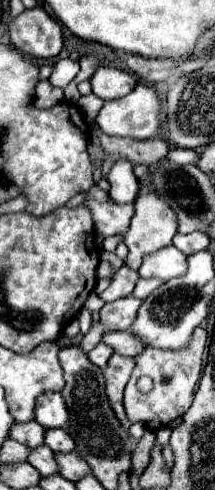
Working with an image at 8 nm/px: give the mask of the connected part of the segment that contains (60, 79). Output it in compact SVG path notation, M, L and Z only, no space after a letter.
M60 59L58 63L54 63L54 71L52 71L52 75L50 75L48 81L50 81L54 87L64 89L64 87L78 75L78 71L80 71L78 61L72 61L72 59Z

